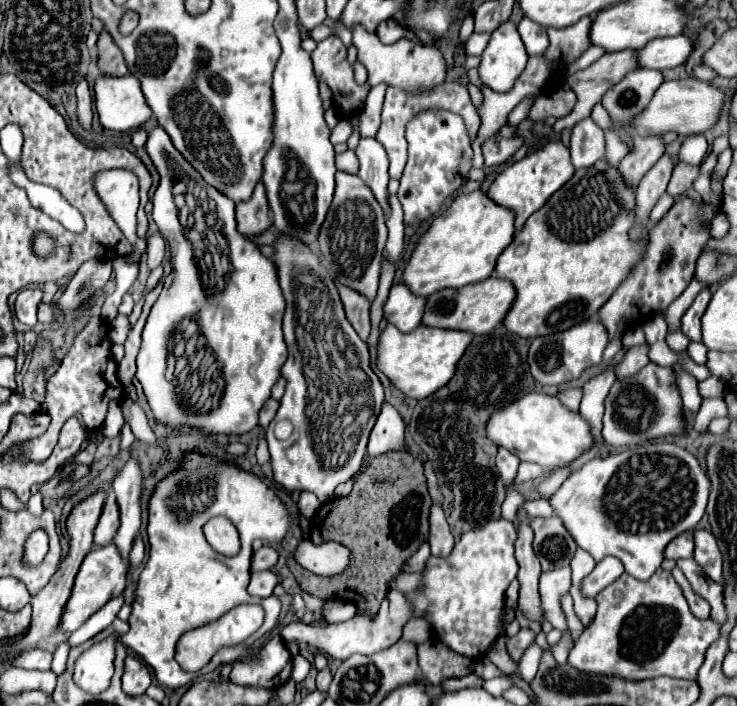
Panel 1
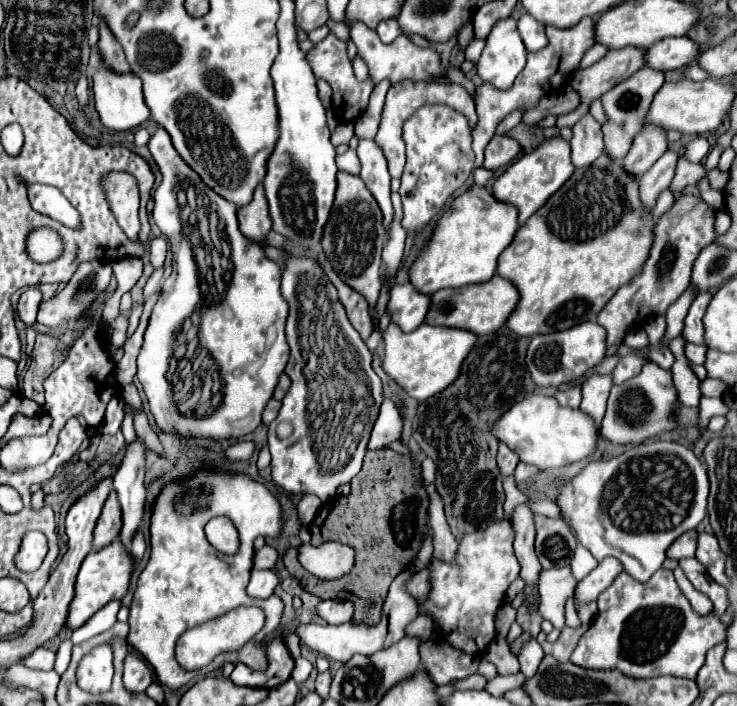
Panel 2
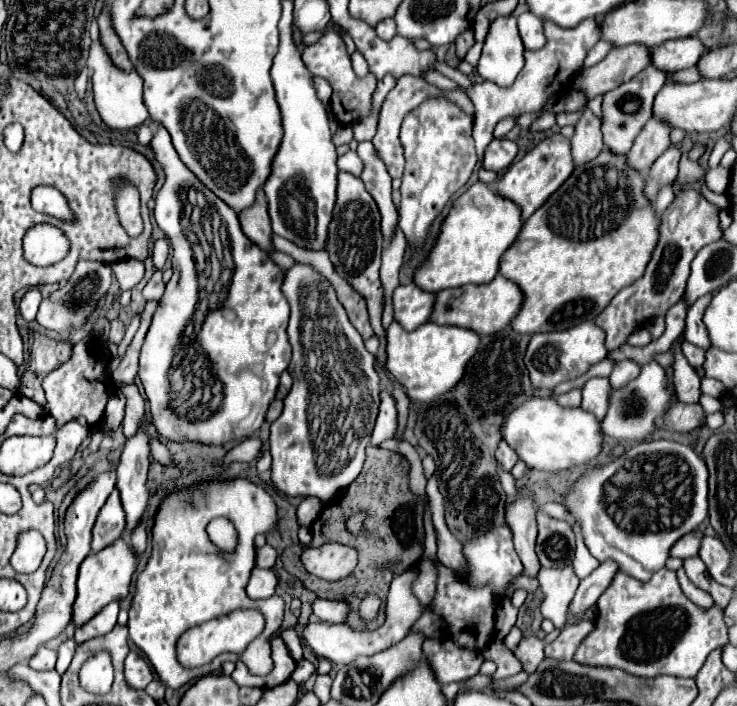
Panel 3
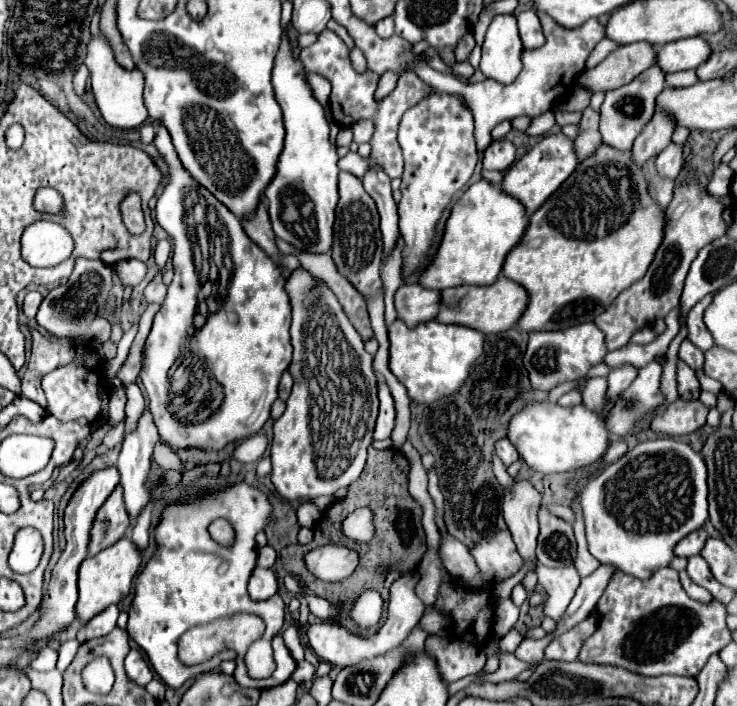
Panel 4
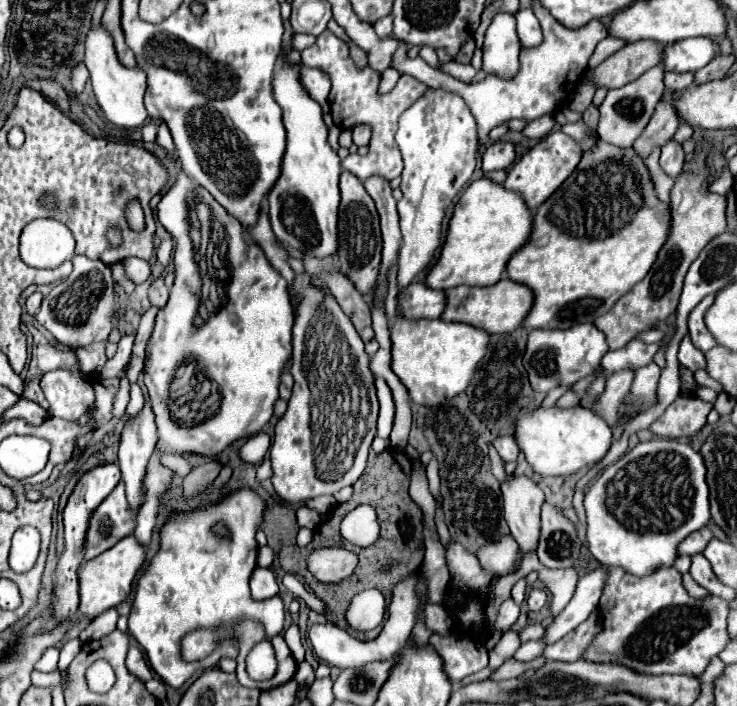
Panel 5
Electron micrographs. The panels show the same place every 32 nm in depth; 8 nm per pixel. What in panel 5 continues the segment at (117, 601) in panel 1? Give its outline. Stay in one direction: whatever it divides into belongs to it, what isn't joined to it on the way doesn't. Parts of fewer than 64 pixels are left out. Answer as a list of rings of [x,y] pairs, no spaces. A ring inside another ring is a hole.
[[[110,608],[108,612],[96,616],[82,632],[80,632],[80,640],[88,642],[88,640],[98,640],[102,636],[106,636],[108,632],[112,632],[116,628],[116,620],[118,620],[118,612],[116,608]]]

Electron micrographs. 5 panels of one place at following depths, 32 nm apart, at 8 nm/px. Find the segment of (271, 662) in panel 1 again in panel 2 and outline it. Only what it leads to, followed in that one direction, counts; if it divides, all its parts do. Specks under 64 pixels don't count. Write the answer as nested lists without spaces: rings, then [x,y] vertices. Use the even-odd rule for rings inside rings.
[[[274,638],[272,642],[268,642],[266,658],[268,666],[264,670],[252,670],[246,664],[236,664],[232,672],[232,682],[238,686],[254,686],[266,690],[284,684],[292,674],[294,660],[282,638]]]

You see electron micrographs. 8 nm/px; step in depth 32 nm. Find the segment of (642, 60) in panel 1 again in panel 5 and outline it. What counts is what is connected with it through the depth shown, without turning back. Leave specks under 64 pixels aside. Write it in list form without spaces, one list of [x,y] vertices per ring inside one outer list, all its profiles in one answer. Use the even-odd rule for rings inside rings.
[[[710,38],[678,40],[662,48],[662,68],[666,72],[696,72],[718,54],[718,44]]]

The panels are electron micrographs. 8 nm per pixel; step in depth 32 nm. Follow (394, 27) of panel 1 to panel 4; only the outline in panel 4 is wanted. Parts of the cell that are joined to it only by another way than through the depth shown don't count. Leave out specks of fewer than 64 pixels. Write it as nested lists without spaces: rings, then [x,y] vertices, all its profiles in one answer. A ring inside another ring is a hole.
[[[384,18],[374,28],[376,28],[376,32],[378,32],[380,38],[390,38],[394,34],[394,20],[392,18]]]

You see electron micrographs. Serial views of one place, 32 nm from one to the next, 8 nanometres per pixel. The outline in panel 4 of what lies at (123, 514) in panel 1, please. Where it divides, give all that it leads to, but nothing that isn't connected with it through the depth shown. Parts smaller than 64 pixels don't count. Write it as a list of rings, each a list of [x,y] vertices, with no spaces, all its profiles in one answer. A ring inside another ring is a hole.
[[[146,410],[142,414],[142,418],[138,420],[138,428],[132,434],[124,436],[124,444],[122,444],[122,452],[120,452],[116,468],[118,468],[118,474],[120,474],[120,482],[118,484],[124,490],[124,506],[126,506],[126,512],[130,516],[130,522],[134,522],[136,516],[140,516],[140,512],[144,510],[144,506],[150,500],[150,492],[146,488],[146,480],[148,480],[148,472],[150,472],[152,448],[154,448],[154,444],[158,440],[160,440],[160,436],[158,436],[158,430],[156,430],[156,426],[152,422],[150,410]]]

